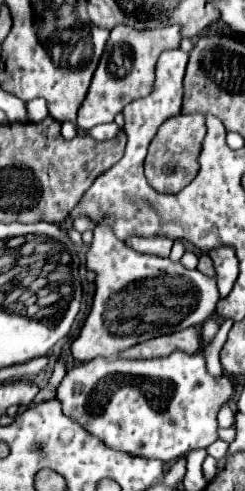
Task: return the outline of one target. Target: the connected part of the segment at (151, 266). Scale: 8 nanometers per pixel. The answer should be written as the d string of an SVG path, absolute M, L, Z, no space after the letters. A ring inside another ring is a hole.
M95 227L85 267L95 273L95 295L91 313L77 339L71 343L71 357L79 363L87 363L95 357L115 357L123 349L147 339L183 331L187 327L199 327L213 315L219 301L219 291L211 277L197 269L189 271L181 263L177 263L175 269L171 259L137 253L119 241L107 227ZM165 313L177 315L171 325L161 323L165 321L161 319Z

